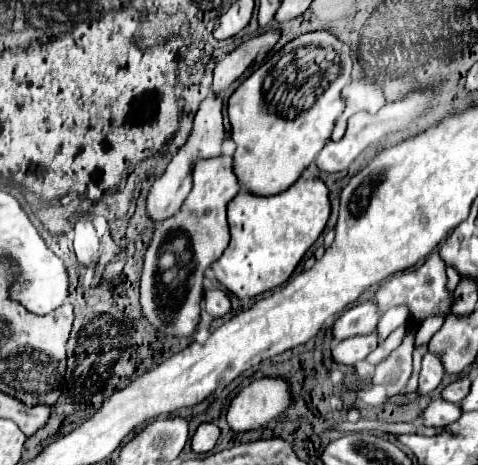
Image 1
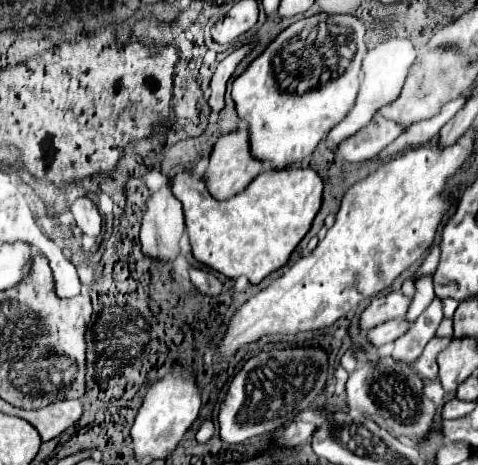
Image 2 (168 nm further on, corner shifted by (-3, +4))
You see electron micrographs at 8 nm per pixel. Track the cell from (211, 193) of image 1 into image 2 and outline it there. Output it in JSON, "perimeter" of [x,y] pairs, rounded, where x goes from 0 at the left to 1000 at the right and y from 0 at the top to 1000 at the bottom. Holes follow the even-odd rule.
{"perimeter":[[[513,280],[504,284],[483,284],[471,288],[454,301],[441,335],[437,335],[437,357],[429,366],[429,374],[421,378],[421,387],[429,391],[437,417],[450,430],[475,430],[500,413],[508,413],[508,404],[550,366],[550,353],[538,348],[525,331],[521,331],[521,288]]]}

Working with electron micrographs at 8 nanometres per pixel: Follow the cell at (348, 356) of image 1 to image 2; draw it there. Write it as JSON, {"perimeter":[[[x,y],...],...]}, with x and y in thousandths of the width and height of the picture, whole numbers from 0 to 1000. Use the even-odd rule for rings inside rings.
{"perimeter":[[[814,688],[810,697],[793,697],[789,705],[776,705],[764,718],[764,727],[776,744],[801,744],[831,731],[839,718],[847,718],[851,701],[856,697],[847,697],[847,688]]]}

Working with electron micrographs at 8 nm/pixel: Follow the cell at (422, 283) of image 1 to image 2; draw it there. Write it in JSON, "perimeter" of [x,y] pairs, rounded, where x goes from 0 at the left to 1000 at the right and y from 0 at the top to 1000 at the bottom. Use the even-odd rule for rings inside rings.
{"perimeter":[[[910,525],[906,533],[902,533],[902,542],[893,546],[893,555],[885,559],[885,568],[872,576],[872,585],[860,594],[864,598],[864,606],[872,606],[877,598],[885,598],[885,594],[906,594],[910,585],[914,585],[914,572],[918,572],[918,529]]]}

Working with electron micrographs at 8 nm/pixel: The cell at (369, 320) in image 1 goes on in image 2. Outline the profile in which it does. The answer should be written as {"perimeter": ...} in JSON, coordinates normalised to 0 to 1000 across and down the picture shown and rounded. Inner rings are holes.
{"perimeter":[[[814,628],[805,637],[789,637],[776,645],[776,654],[755,671],[751,684],[751,710],[785,705],[789,697],[801,697],[822,684],[843,684],[847,662],[856,658],[856,641],[847,641],[839,628]]]}

